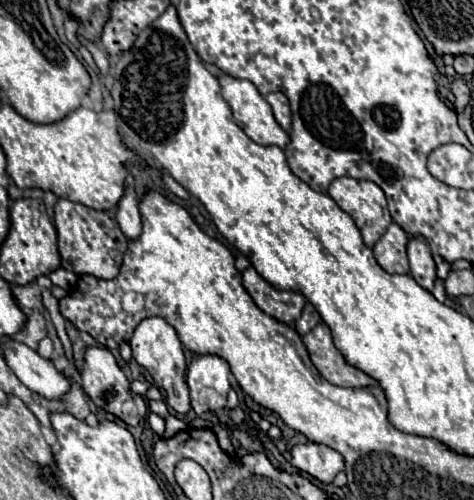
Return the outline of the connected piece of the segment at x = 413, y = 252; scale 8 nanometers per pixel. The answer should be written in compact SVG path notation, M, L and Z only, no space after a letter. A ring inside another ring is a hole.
M410 238L408 242L408 260L410 260L410 274L412 278L424 288L432 290L436 282L436 266L430 254L428 244L422 238Z

